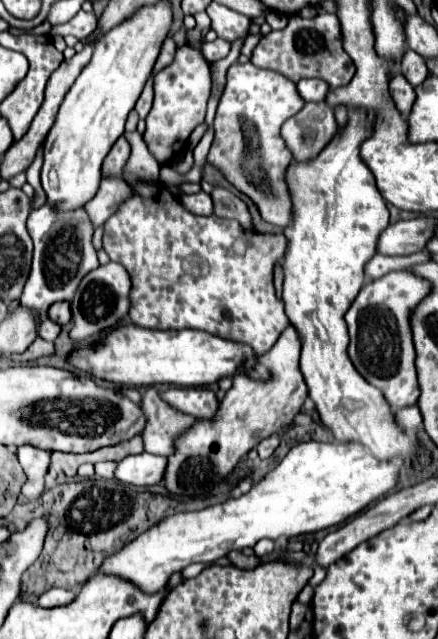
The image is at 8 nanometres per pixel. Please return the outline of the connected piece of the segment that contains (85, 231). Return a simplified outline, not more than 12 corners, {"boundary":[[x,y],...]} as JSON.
{"boundary":[[43,204],[27,220],[21,304],[43,314],[99,266],[83,206]]}

